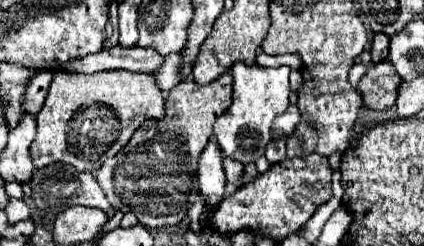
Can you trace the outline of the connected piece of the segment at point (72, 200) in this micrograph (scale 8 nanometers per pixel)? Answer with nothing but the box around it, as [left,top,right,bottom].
[31,163,115,217]

